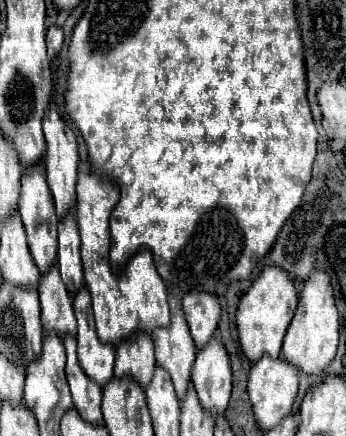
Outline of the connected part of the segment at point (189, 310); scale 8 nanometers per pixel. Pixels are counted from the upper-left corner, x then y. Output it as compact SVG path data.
M188 292L182 298L182 310L190 328L190 336L194 340L196 350L202 350L210 338L216 334L216 326L220 322L220 304L216 296L208 292Z

